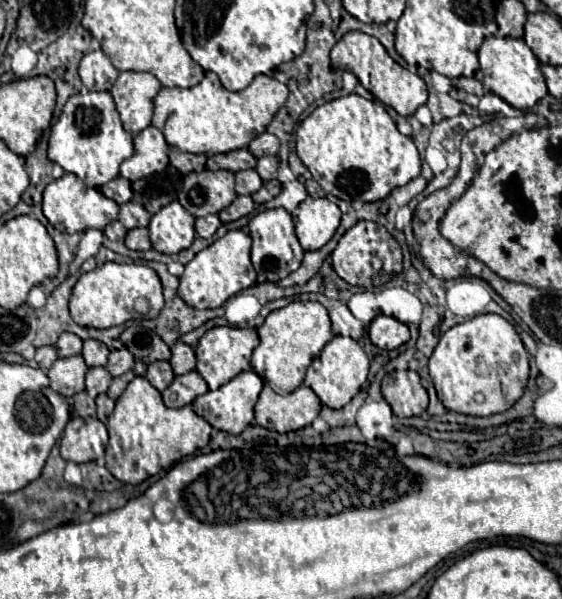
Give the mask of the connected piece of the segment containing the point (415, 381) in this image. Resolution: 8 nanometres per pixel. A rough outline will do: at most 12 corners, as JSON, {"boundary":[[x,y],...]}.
{"boundary":[[416,371],[388,373],[382,395],[396,417],[428,407]]}

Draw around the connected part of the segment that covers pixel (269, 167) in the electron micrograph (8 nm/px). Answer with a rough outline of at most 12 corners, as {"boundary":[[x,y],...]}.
{"boundary":[[264,155],[258,159],[256,173],[262,181],[276,177],[278,157]]}

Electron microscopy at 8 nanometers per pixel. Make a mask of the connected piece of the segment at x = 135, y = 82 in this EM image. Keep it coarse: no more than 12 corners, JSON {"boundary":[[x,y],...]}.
{"boundary":[[124,71],[110,93],[128,133],[150,125],[162,85],[152,73]]}

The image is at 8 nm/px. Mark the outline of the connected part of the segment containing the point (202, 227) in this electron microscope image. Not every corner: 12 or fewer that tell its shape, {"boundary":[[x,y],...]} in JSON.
{"boundary":[[218,215],[196,219],[196,233],[210,239],[220,227]]}

